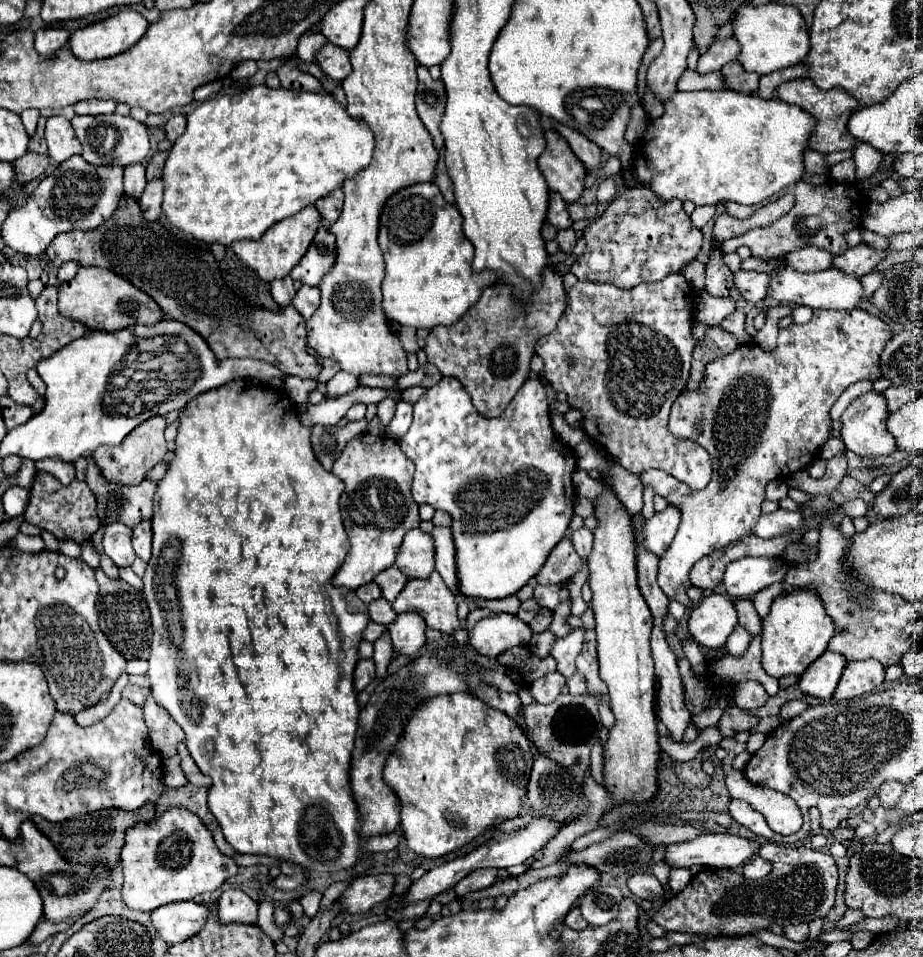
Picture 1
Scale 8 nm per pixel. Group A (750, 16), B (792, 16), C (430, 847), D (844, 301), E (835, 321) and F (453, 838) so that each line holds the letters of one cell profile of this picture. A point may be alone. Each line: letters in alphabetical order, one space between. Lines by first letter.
A B
C F
D
E

